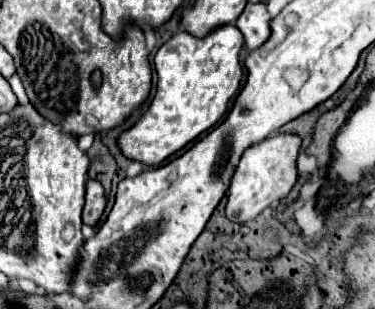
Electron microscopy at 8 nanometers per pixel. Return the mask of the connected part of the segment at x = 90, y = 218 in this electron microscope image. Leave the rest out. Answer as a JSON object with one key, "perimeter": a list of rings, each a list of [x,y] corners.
{"perimeter":[[[97,179],[87,181],[87,191],[85,191],[85,207],[83,207],[83,223],[95,227],[99,217],[103,215],[107,205],[103,185]]]}

